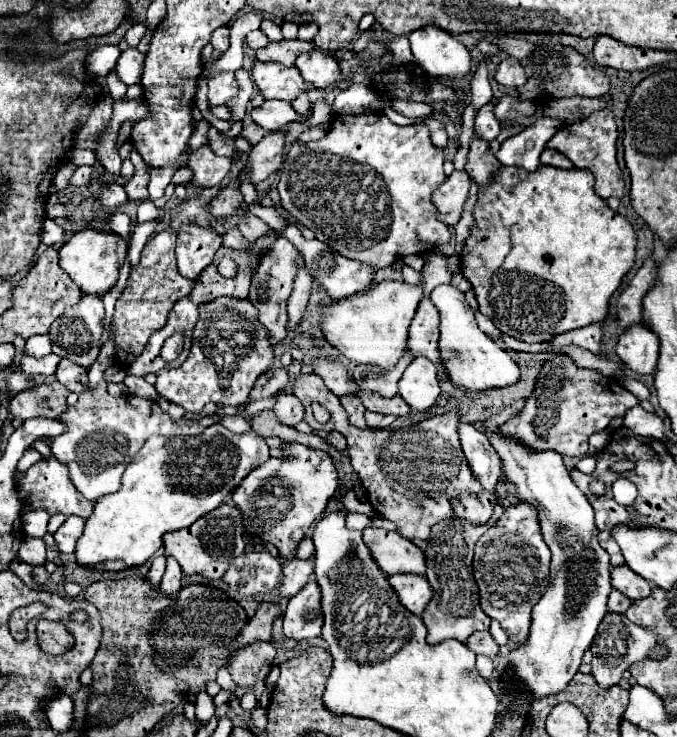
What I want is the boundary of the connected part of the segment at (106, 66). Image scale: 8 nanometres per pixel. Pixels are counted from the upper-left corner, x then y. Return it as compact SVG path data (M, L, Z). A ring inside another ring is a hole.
M106 44L106 46L98 46L96 50L92 50L92 54L86 58L86 68L90 68L90 72L94 76L108 76L114 68L116 62L120 58L120 46L118 44Z

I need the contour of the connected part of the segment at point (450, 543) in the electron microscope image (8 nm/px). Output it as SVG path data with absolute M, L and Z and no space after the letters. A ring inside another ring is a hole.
M452 518L452 520L442 520L440 524L432 526L432 536L430 536L430 546L424 550L426 554L426 564L428 572L426 578L432 586L432 600L426 606L422 620L428 628L426 640L430 644L454 638L460 642L466 642L470 634L478 630L488 630L490 618L482 612L480 600L478 600L478 588L472 576L472 556L474 556L474 544L476 540L494 524L494 518L484 524L484 526L472 526L464 520Z

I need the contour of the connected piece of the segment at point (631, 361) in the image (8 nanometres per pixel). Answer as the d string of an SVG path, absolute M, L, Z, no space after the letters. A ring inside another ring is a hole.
M636 322L620 334L616 352L620 360L638 374L650 374L656 368L660 338L644 324Z

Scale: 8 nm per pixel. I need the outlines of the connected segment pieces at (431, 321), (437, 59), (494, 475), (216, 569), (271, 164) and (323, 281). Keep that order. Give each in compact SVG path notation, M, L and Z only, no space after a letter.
M422 298L416 310L416 316L410 324L410 336L408 336L408 348L414 356L426 356L430 358L442 378L448 378L444 372L444 360L440 360L438 350L438 312L436 306L430 302L430 298Z
M424 26L414 30L408 40L414 58L432 78L464 80L472 72L470 50L448 32L436 26Z
M462 422L458 428L458 434L460 434L464 456L474 476L488 492L494 492L496 484L502 480L502 462L496 450L490 446L488 438L474 424Z
M220 504L216 512L208 512L208 516L196 520L196 524L168 532L164 536L166 556L174 556L182 568L182 574L202 574L206 578L222 578L228 570L228 564L240 556L246 548L246 540L242 536L242 520L240 510L234 504Z
M268 132L248 154L250 182L256 184L274 174L286 156L286 132Z
M286 224L286 228L280 233L275 233L274 230L268 230L268 234L278 237L288 238L292 244L296 244L296 248L302 252L302 258L304 258L304 266L308 270L308 274L326 290L326 294L332 298L332 300L340 300L340 298L348 298L364 288L370 286L372 282L372 274L374 270L364 264L364 262L356 262L356 260L348 260L344 256L340 256L338 252L334 252L332 248L328 248L324 242L320 240L304 240L300 230L296 228L294 224Z

